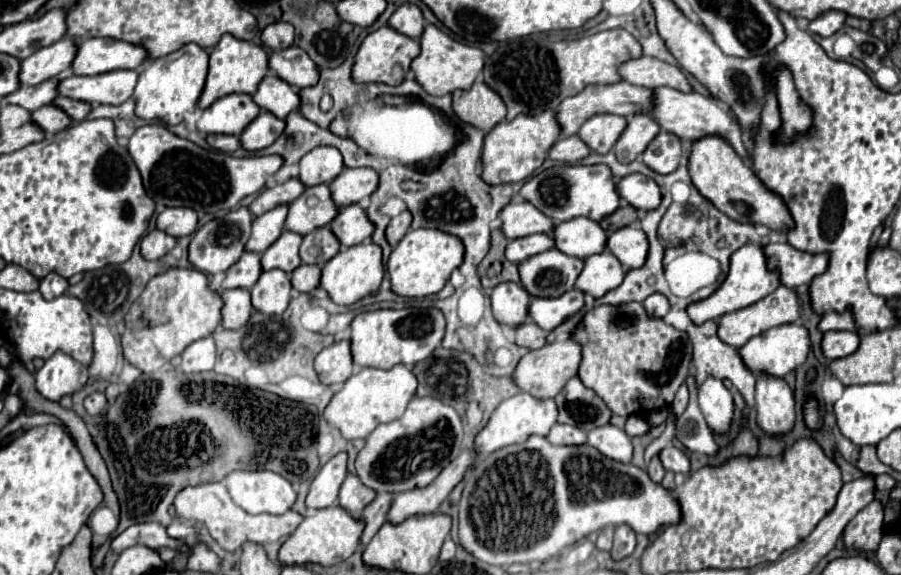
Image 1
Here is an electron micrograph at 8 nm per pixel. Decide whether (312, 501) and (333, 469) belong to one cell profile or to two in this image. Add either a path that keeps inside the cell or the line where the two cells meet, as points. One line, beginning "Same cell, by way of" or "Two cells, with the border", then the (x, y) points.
Same cell, by way of (324, 484)

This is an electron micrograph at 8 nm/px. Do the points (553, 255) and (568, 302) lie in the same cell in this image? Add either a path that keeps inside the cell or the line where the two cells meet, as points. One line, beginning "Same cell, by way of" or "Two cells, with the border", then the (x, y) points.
Two cells, with the border (532, 298), (561, 297), (563, 293), (571, 291), (571, 289), (575, 288)

